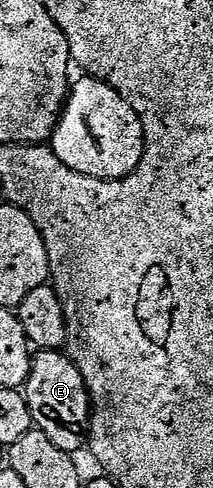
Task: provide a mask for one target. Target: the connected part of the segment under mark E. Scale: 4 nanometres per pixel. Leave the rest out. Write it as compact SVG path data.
M39 350L33 356L30 379L25 383L24 394L37 430L43 431L64 452L74 453L81 443L83 446L92 418L90 390L86 387L86 378L69 354L61 350Z

